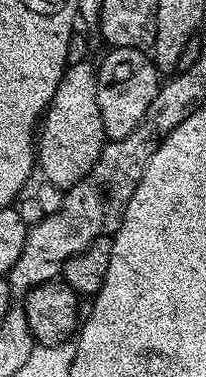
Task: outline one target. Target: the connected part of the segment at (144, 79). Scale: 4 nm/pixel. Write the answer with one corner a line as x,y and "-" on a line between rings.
112,48
109,56
98,64
97,90
98,108
101,111
104,135
108,140
126,138
142,114
150,110
150,102
158,94
162,83
161,73
157,72
155,63
147,51
138,48

